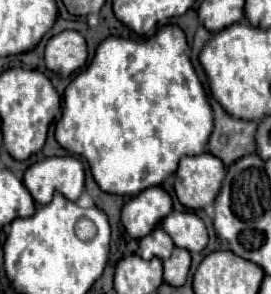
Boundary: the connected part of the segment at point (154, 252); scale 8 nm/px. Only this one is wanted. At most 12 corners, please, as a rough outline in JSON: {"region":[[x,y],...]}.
{"region":[[161,227],[139,239],[143,259],[171,255],[171,237]]}

